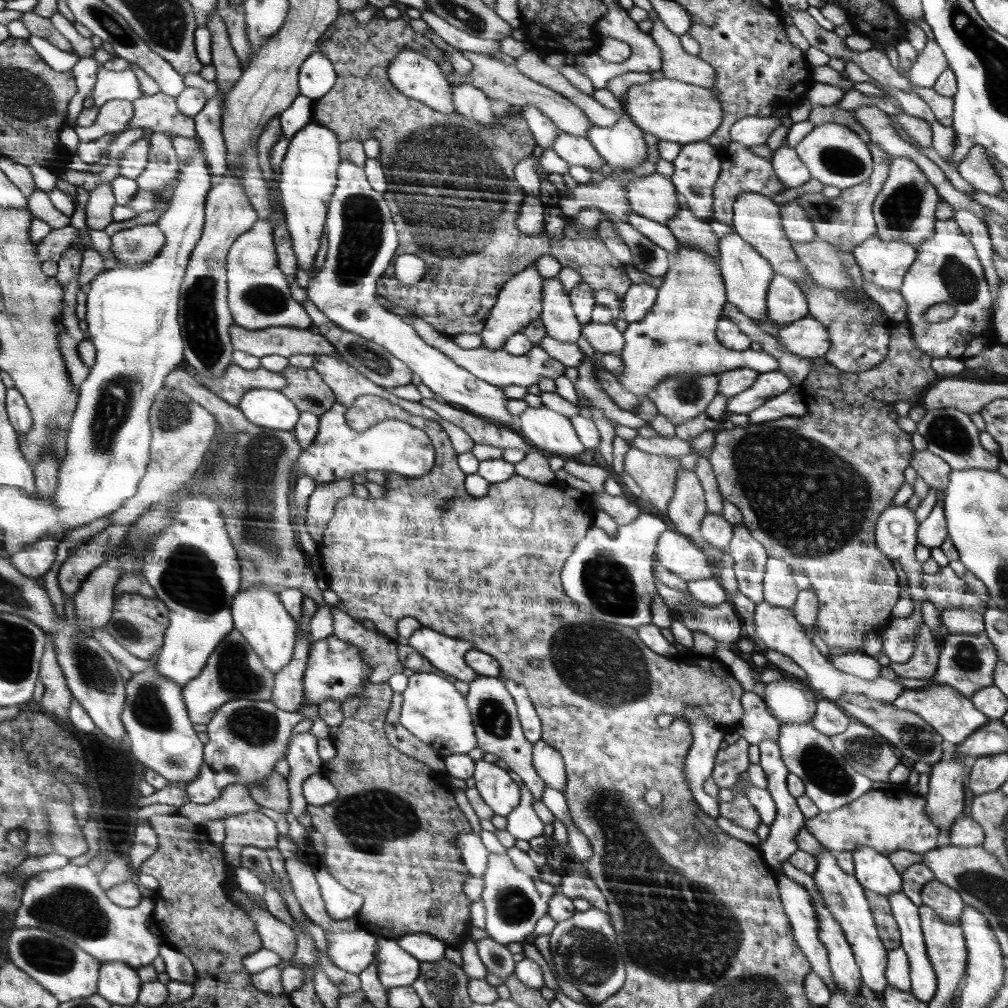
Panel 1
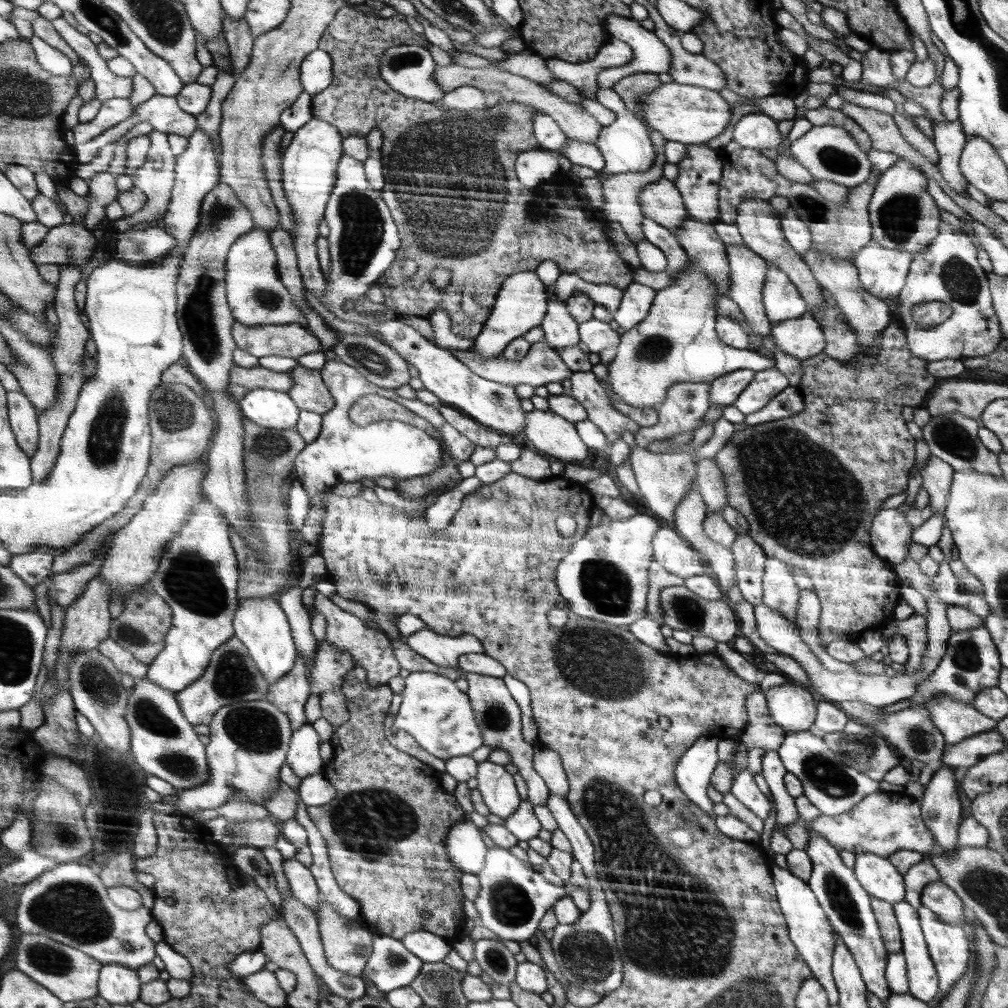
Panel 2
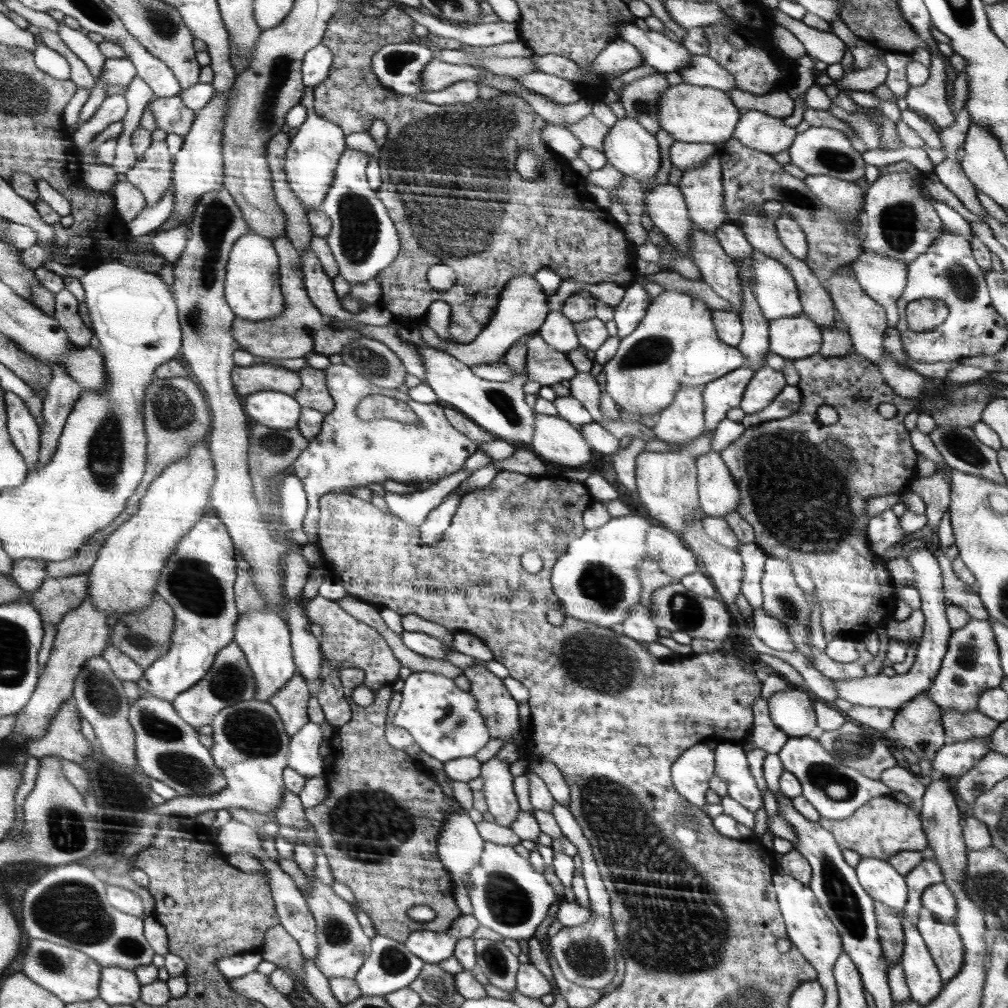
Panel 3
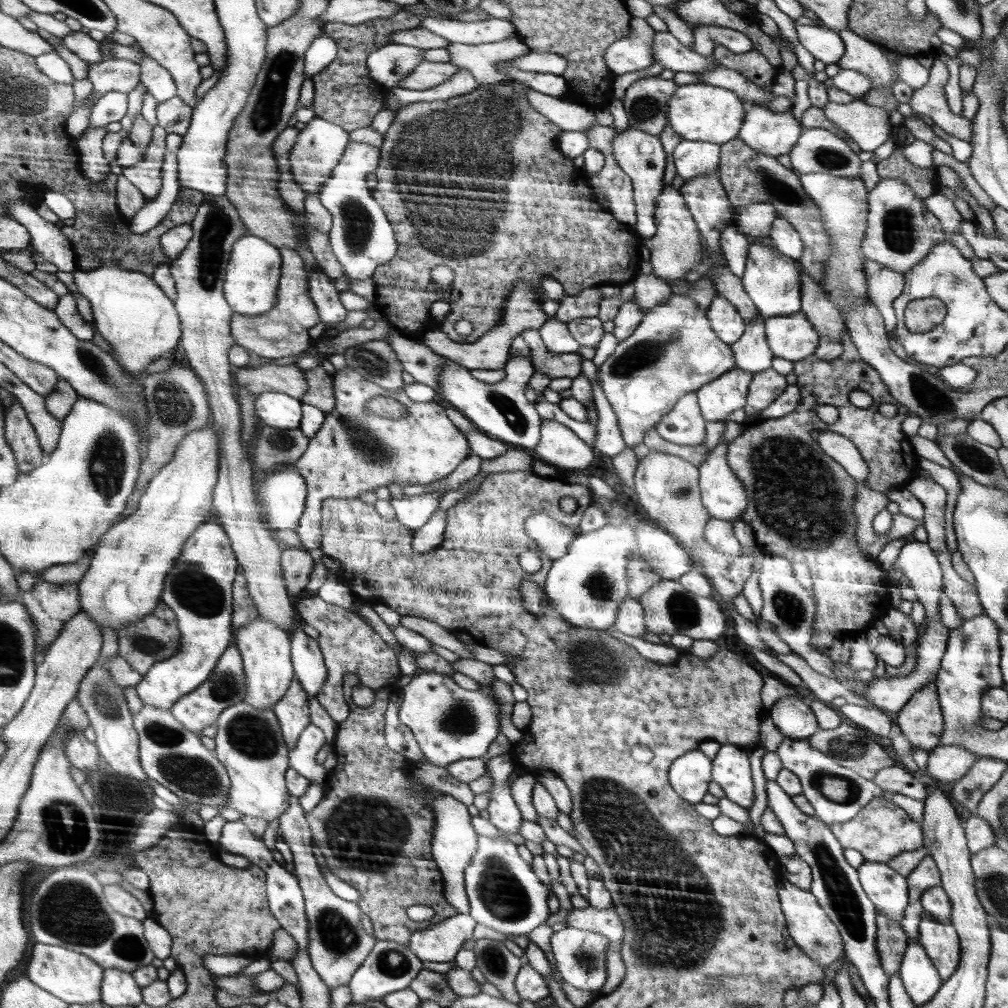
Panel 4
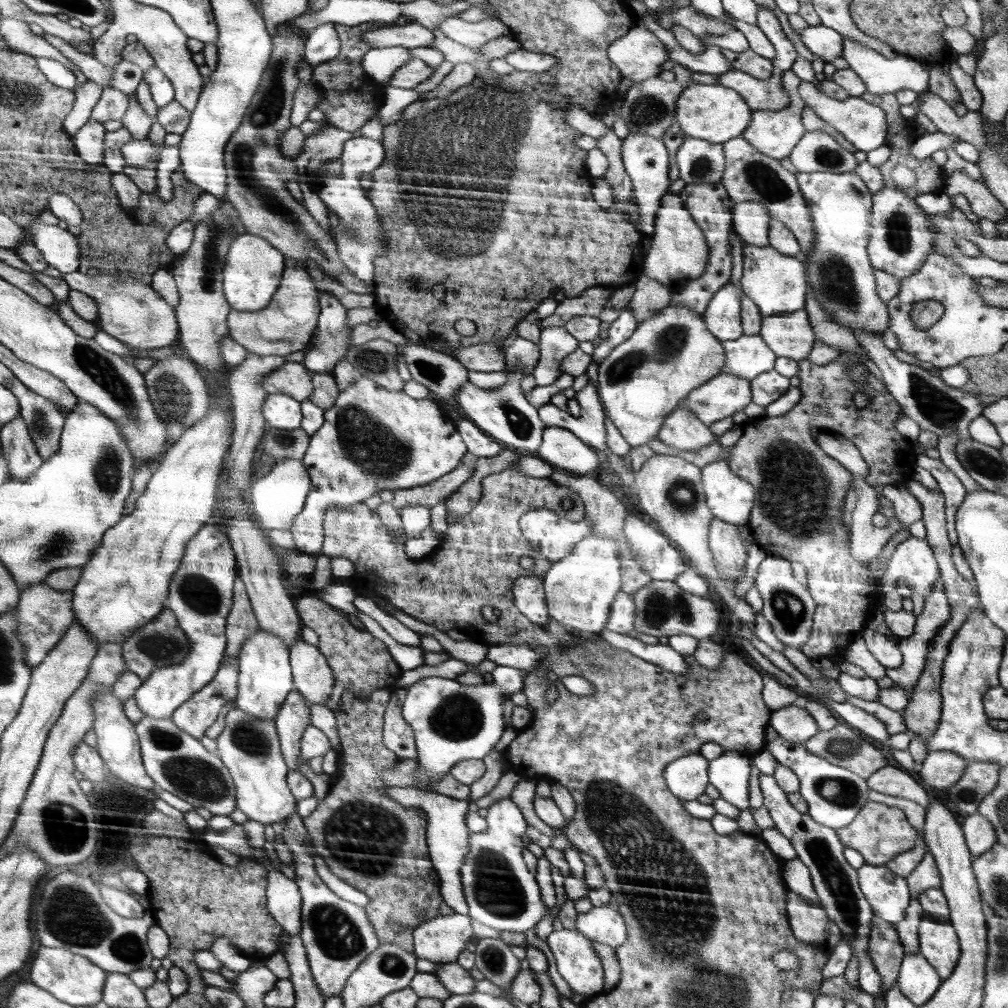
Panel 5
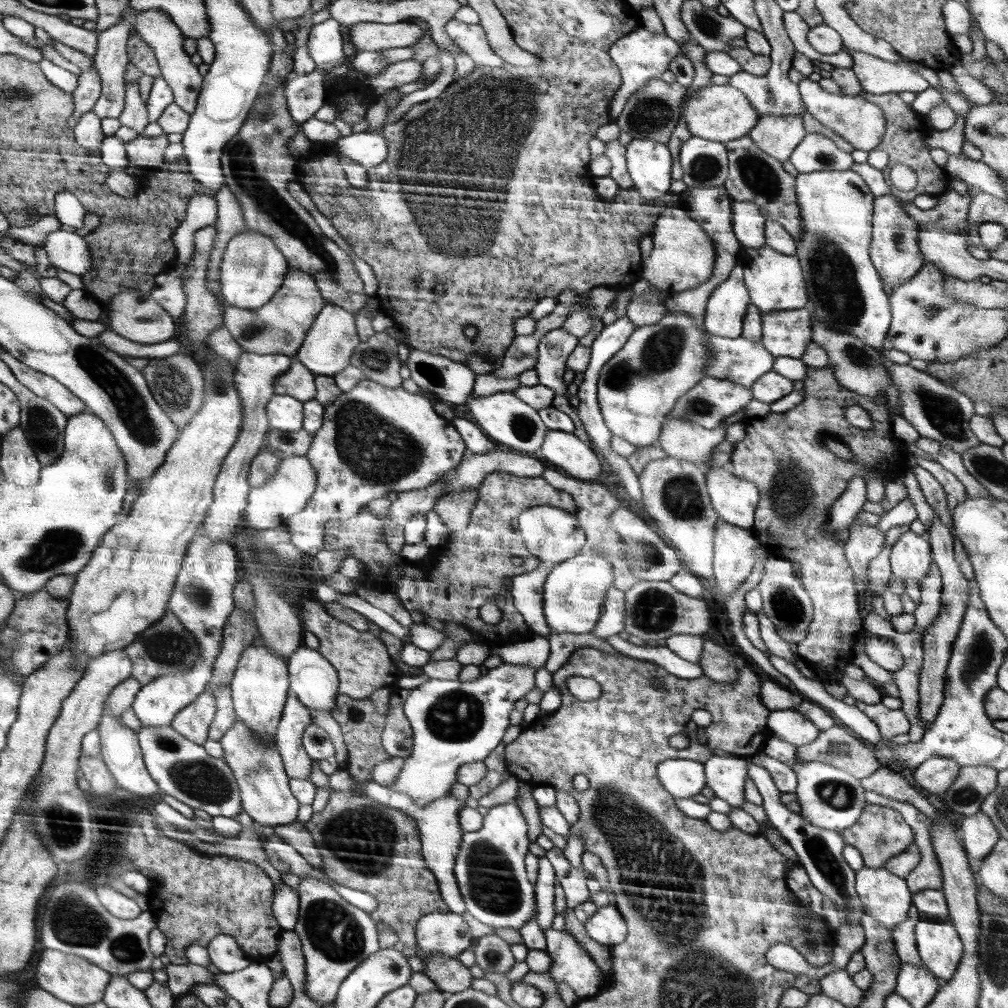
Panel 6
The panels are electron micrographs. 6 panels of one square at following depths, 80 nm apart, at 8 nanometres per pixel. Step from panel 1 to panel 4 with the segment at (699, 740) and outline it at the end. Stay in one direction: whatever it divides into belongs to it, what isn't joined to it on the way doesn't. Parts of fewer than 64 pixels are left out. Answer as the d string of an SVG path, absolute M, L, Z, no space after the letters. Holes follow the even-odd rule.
M695 748L671 763L668 781L680 798L694 805L708 793L711 771L712 760L701 749Z

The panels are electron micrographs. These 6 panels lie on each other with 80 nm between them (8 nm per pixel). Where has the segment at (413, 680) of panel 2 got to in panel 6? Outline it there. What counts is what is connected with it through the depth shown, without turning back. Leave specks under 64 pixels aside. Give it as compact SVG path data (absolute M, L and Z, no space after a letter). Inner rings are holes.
M502 663L496 668L488 669L488 673L480 675L476 680L460 681L429 679L412 689L403 704L403 713L414 729L414 747L412 755L404 759L404 767L400 769L398 779L386 787L394 792L406 794L416 806L426 808L430 802L452 796L452 788L456 784L459 769L464 764L484 761L484 758L500 743L506 728L510 726L509 716L517 700L524 699L535 686L534 674L538 668L528 664Z

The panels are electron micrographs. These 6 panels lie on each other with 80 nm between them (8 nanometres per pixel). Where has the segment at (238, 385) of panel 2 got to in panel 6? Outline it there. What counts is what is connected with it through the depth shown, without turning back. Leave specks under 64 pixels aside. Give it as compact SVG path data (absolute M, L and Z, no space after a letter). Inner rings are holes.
M298 361L292 362L290 368L280 375L274 384L276 395L296 397L303 402L314 399L316 394L315 373Z

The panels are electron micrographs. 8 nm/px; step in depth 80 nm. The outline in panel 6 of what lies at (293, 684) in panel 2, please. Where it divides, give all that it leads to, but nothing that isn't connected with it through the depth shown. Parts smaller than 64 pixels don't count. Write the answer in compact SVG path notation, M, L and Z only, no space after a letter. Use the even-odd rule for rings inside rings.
M290 694L275 736L289 778L310 779L314 760L303 748L303 734L311 726L311 720L309 708L296 695Z

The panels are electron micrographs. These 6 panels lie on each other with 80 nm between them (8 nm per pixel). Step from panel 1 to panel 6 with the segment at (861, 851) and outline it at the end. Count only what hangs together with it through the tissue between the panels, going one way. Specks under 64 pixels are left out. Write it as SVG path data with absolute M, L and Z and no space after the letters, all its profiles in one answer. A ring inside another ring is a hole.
M886 866L862 867L855 871L855 889L865 914L892 930L903 923L912 908L911 890L906 878L896 876Z

